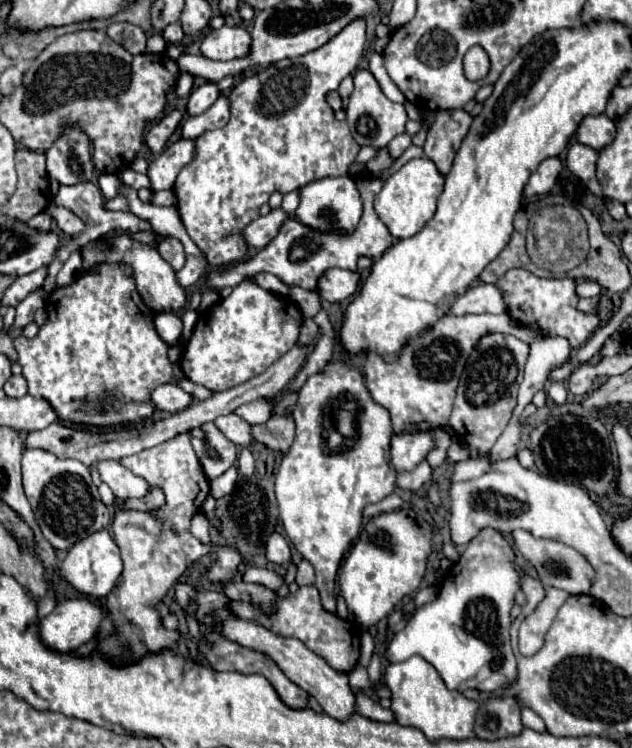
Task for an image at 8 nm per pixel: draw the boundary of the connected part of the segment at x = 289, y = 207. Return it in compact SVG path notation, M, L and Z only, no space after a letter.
M289 192L283 196L281 210L285 210L287 214L293 214L297 210L297 204L299 204L299 192Z

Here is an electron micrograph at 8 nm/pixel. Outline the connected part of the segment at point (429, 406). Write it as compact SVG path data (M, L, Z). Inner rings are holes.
M445 314L431 332L413 338L401 352L399 360L393 364L385 364L379 356L369 354L365 360L365 386L373 402L381 404L391 414L393 434L405 432L421 432L421 430L435 430L449 424L449 416L453 410L455 390L459 384L459 376L465 368L467 356L471 354L477 340L489 332L511 334L527 344L545 338L547 334L541 328L529 328L513 324L509 314L465 314L453 316Z

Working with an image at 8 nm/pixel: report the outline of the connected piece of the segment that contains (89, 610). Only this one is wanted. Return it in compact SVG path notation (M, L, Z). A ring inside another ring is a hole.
M89 598L63 600L49 616L39 620L39 636L49 648L71 652L95 636L103 616L105 610Z

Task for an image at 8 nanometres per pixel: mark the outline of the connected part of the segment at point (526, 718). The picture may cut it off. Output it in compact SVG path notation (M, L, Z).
M523 708L521 710L521 720L523 720L523 726L527 726L527 728L531 728L535 732L545 732L543 720L531 708Z

